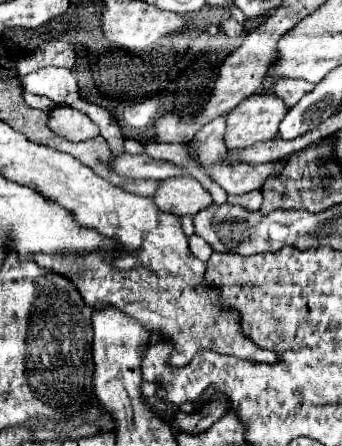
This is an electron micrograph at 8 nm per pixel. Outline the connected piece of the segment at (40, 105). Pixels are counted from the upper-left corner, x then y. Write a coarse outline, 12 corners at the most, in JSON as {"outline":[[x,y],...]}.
{"outline":[[24,92],[26,100],[32,108],[50,112],[54,108],[48,98],[34,96]]}

